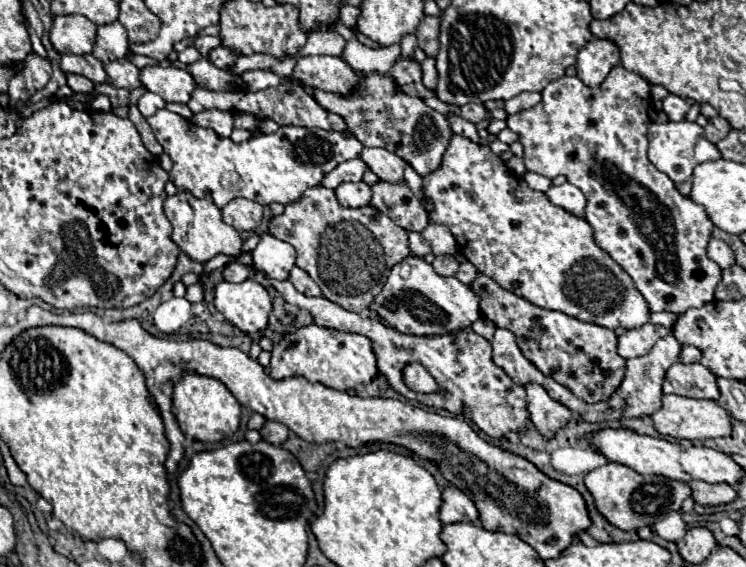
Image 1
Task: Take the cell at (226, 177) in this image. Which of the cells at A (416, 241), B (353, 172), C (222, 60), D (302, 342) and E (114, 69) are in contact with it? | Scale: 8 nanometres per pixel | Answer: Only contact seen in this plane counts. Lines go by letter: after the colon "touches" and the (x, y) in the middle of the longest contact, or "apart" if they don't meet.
A: apart
B: touches (335, 167)
C: apart
D: apart
E: apart

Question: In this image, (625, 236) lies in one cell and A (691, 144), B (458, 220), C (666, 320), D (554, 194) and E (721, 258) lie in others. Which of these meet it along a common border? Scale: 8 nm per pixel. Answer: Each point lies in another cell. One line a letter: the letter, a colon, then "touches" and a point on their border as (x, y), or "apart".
A: touches (657, 167)
B: touches (618, 264)
C: touches (666, 311)
D: touches (581, 193)
E: touches (710, 257)

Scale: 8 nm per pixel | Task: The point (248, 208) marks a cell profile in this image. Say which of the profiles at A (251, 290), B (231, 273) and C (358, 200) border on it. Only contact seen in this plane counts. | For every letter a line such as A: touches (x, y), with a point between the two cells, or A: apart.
A: apart
B: apart
C: apart

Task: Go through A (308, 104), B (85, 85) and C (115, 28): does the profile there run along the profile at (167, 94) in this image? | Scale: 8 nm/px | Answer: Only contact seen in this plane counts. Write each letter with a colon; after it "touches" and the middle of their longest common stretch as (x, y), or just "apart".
A: touches (190, 95)
B: apart
C: apart

